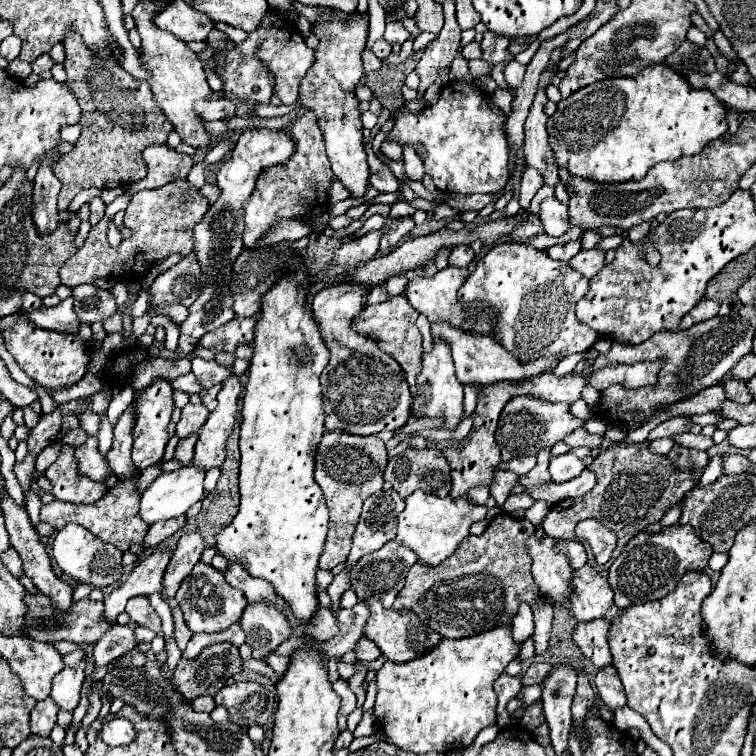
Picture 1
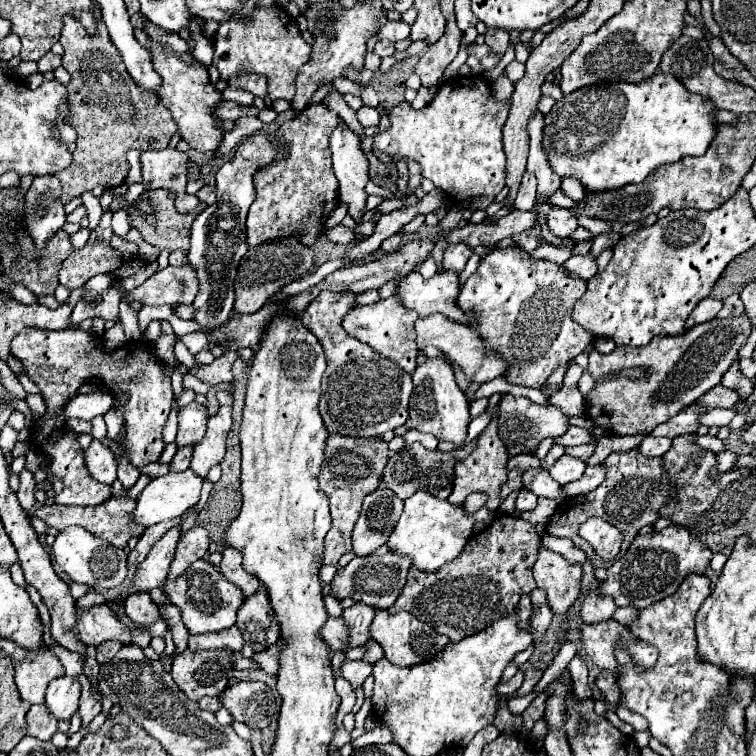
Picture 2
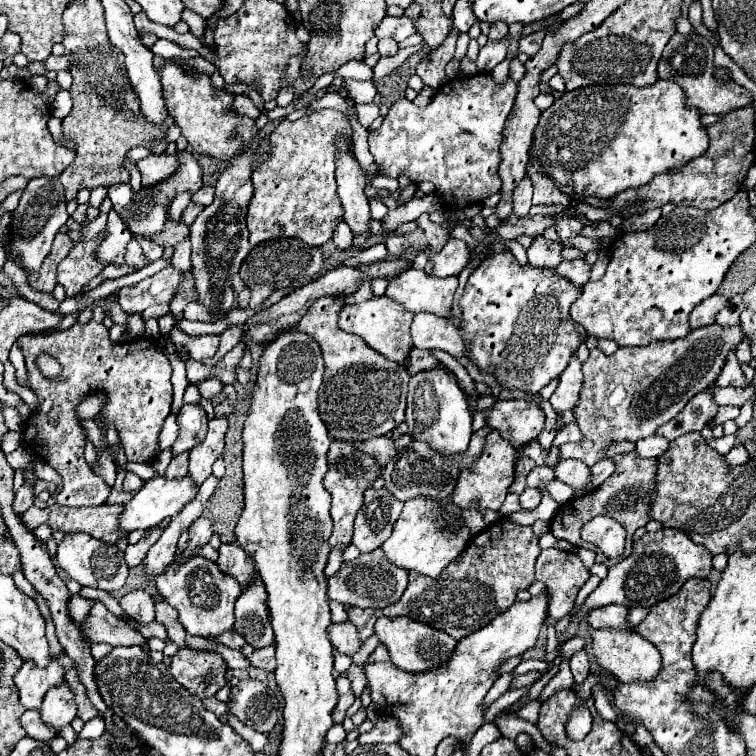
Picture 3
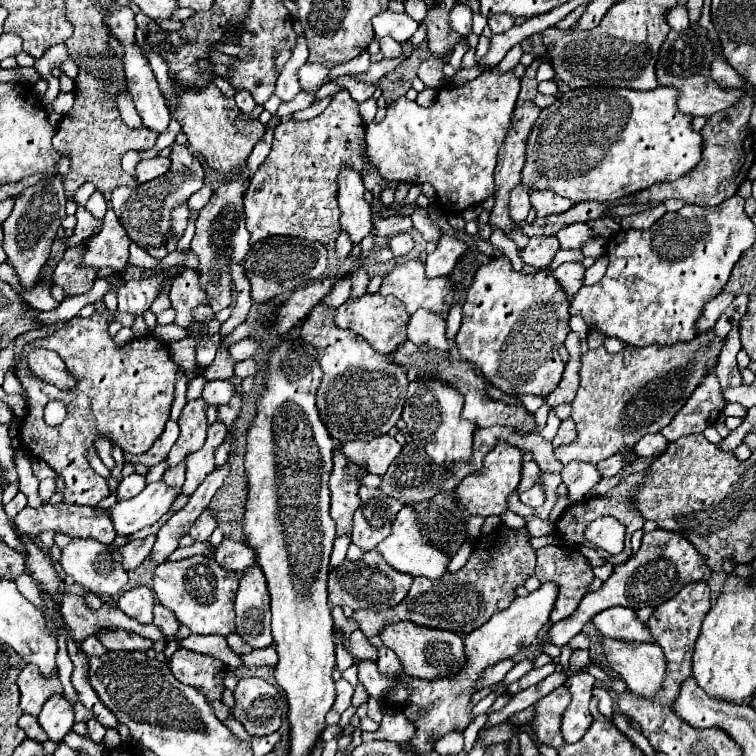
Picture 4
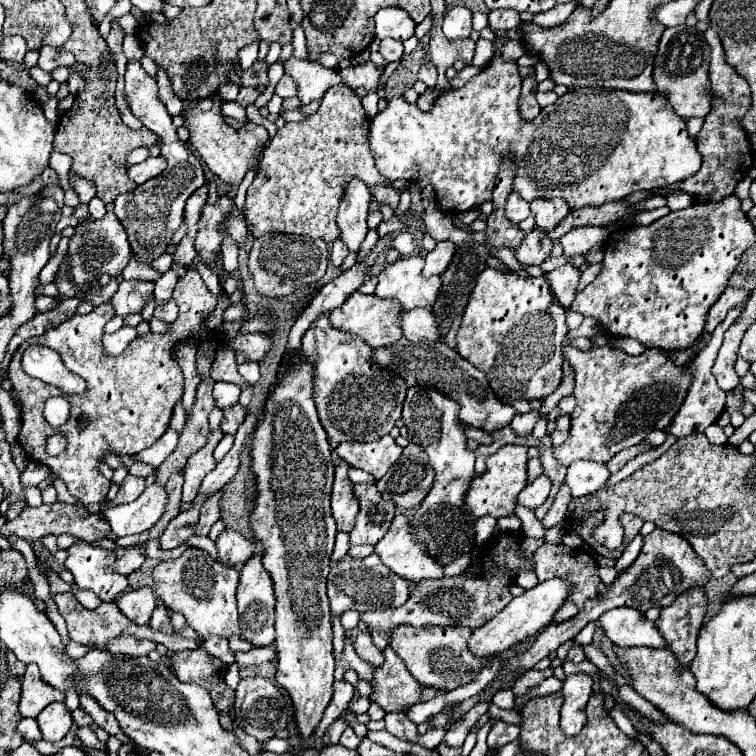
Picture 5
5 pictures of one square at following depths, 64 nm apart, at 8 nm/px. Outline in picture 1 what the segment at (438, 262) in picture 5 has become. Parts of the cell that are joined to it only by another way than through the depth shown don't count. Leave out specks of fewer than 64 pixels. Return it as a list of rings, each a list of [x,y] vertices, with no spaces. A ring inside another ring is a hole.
[[[460,244],[460,246],[454,246],[454,248],[452,248],[450,264],[452,264],[452,266],[460,266],[460,268],[464,268],[464,266],[468,266],[474,258],[476,258],[474,250],[472,250],[470,246],[466,246],[466,244]]]

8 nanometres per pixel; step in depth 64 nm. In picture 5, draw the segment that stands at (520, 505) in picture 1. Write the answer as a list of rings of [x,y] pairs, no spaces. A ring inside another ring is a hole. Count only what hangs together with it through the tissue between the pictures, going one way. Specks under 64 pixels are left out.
[[[538,476],[530,486],[526,486],[520,494],[518,494],[518,504],[526,506],[526,508],[532,508],[536,510],[540,504],[544,504],[544,500],[548,498],[548,492],[550,492],[550,480],[548,476]]]

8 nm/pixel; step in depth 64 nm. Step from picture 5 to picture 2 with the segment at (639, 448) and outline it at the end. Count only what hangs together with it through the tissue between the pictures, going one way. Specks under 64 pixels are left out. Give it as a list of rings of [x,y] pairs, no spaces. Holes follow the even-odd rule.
[[[588,466],[582,474],[580,480],[572,482],[572,484],[566,484],[562,486],[562,492],[566,496],[582,496],[582,494],[588,494],[592,492],[596,486],[600,486],[604,480],[604,466]]]

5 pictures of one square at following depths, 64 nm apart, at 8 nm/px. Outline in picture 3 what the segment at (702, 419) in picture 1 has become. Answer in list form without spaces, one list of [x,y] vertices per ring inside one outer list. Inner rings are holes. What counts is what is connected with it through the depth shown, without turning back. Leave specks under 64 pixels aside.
[[[720,406],[716,415],[710,420],[711,426],[723,425],[728,420],[734,420],[740,413],[740,408],[733,406]]]

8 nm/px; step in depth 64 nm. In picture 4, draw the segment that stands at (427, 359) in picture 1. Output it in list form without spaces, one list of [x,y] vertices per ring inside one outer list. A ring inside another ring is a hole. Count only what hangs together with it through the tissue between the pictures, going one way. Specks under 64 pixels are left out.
[[[414,380],[408,386],[408,398],[402,414],[404,422],[408,424],[406,432],[412,436],[414,444],[424,446],[424,450],[432,456],[432,460],[436,460],[436,464],[450,464],[456,460],[468,460],[472,456],[472,432],[476,430],[476,426],[470,420],[462,418],[462,406],[464,406],[462,394],[456,392],[456,388],[450,388],[446,382]]]

